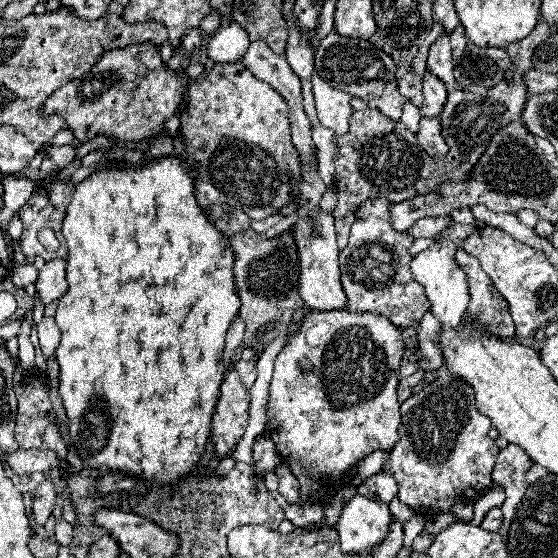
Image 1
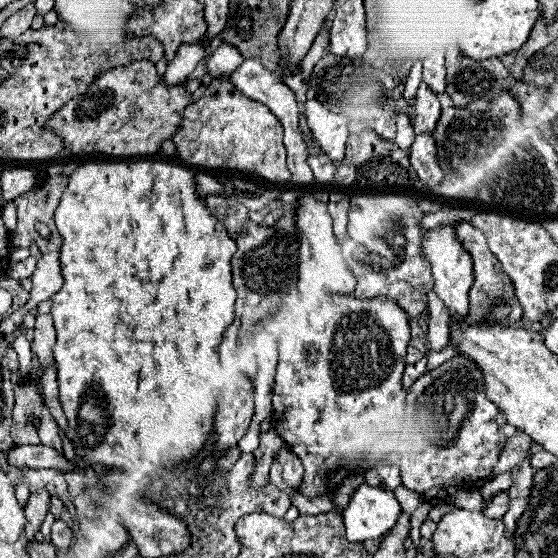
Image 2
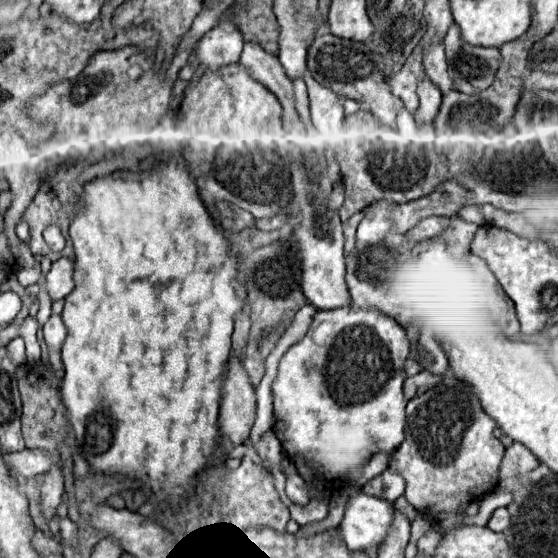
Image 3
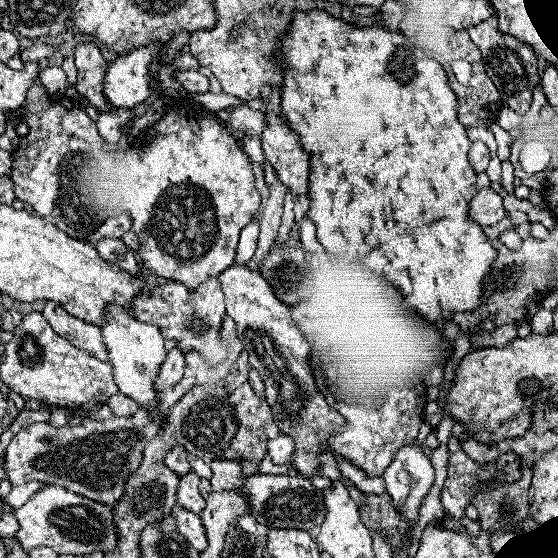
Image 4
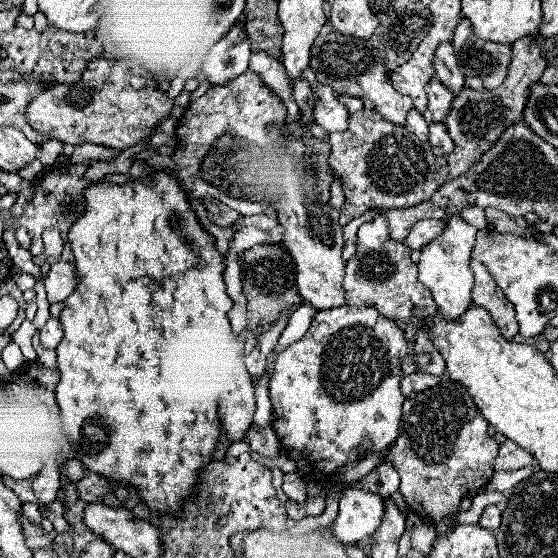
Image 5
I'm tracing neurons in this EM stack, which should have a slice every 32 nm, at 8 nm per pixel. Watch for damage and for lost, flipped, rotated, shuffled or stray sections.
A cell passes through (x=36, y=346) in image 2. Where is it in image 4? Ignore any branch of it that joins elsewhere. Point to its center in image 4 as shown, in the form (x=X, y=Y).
(x=478, y=155)

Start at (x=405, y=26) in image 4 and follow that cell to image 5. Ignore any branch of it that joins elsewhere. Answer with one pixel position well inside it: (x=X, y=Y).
(x=75, y=470)

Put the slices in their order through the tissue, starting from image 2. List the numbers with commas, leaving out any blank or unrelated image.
2, 1, 3, 5, 4

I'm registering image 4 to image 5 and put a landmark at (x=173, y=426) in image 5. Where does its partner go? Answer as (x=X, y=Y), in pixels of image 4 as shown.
(x=333, y=103)

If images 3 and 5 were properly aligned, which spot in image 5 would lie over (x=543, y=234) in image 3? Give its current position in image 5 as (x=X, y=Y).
(x=543, y=238)

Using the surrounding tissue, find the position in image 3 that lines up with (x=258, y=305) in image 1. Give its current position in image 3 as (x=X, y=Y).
(x=264, y=304)

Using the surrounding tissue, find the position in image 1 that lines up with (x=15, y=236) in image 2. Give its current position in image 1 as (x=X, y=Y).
(x=19, y=243)

